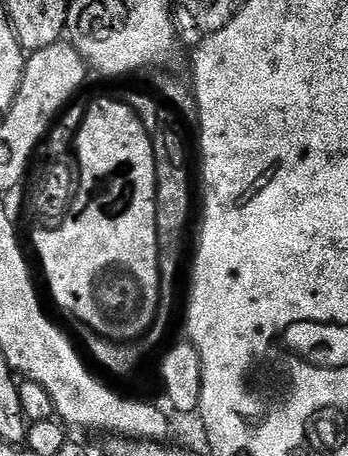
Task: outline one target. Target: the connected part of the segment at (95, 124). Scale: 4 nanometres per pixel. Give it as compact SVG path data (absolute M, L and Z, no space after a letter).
M103 97L95 101L87 109L83 122L79 125L79 133L74 134L75 148L73 153L83 153L83 193L79 193L79 205L75 205L75 213L71 213L71 221L59 229L59 233L47 233L39 237L39 245L34 252L43 264L43 273L47 276L47 285L51 288L51 297L67 313L72 313L83 325L88 325L95 333L111 343L135 343L154 326L159 316L159 240L157 239L157 203L155 202L155 152L151 146L152 134L137 119L134 111L128 107L126 100L110 101Z

